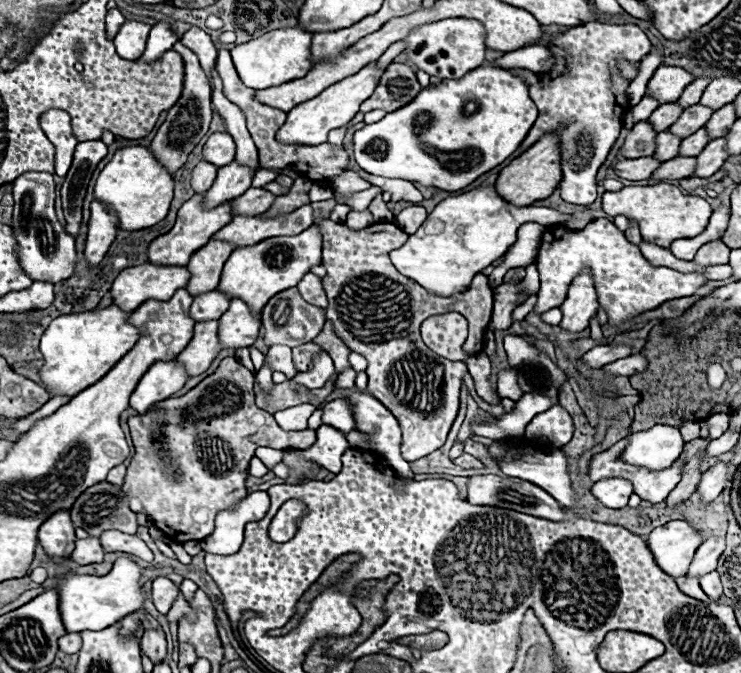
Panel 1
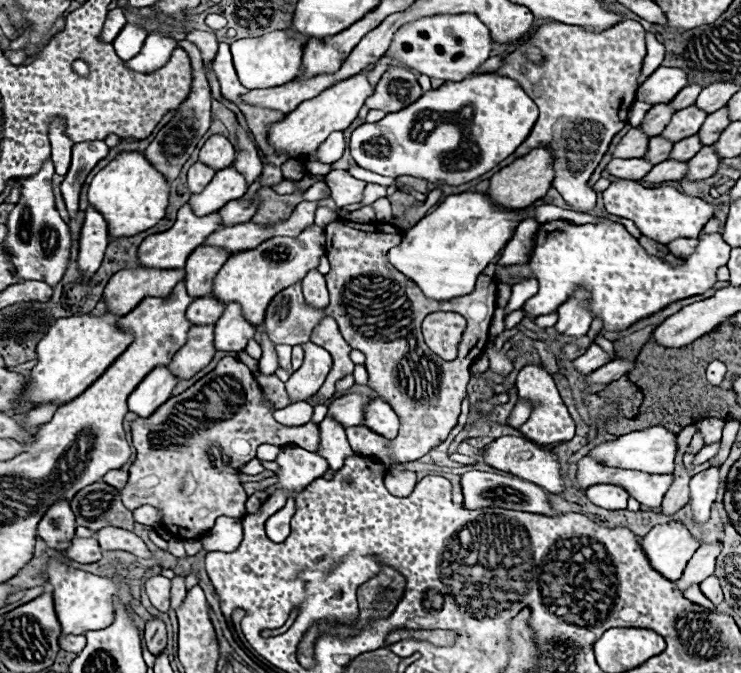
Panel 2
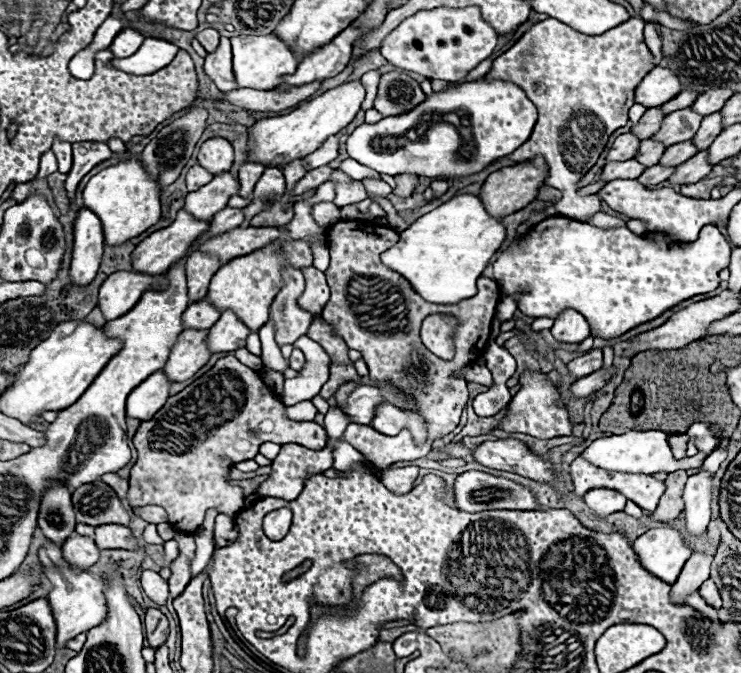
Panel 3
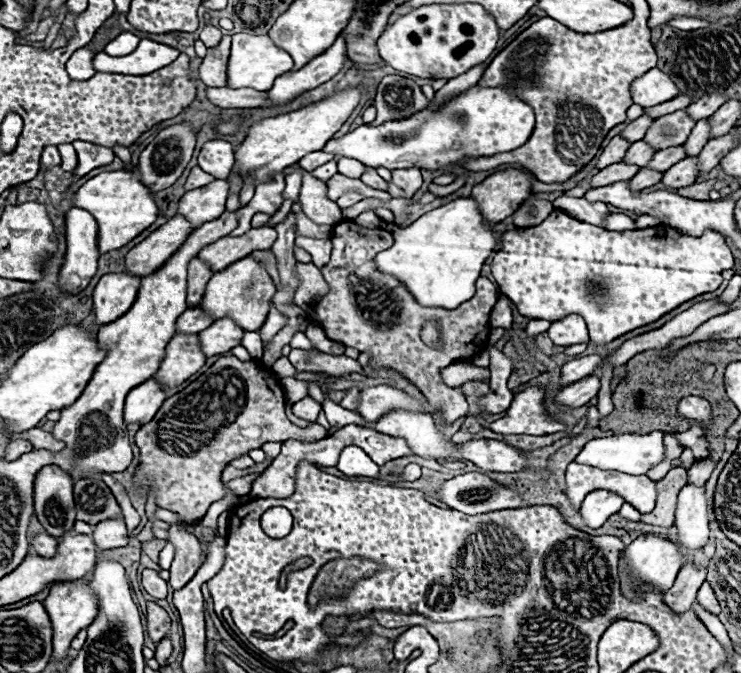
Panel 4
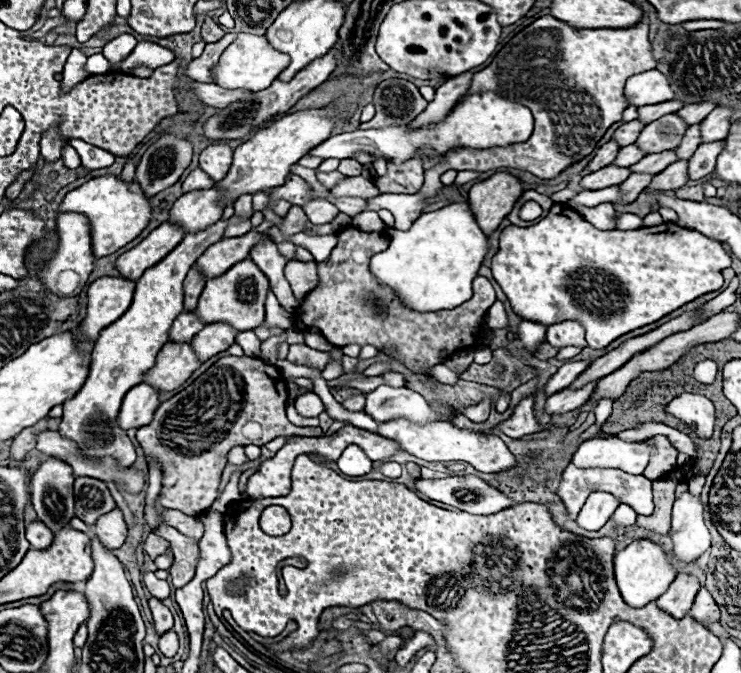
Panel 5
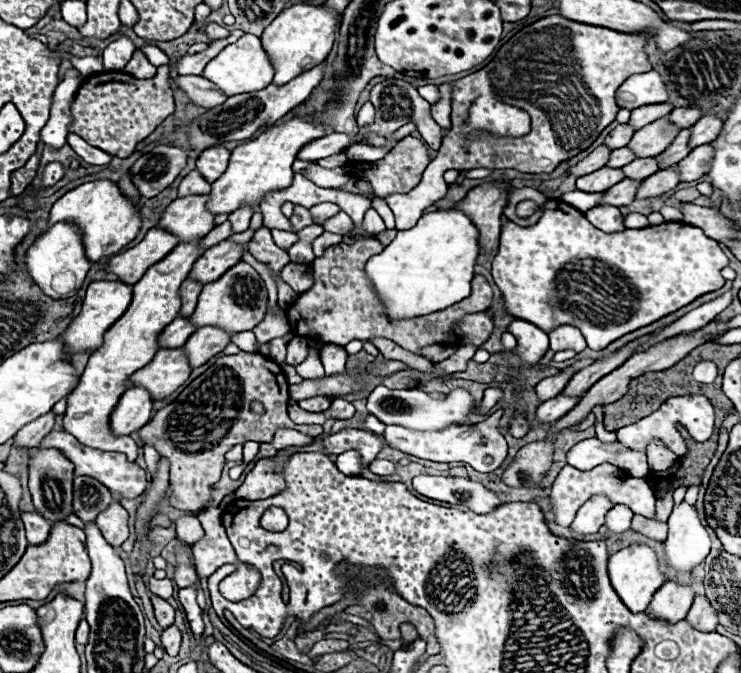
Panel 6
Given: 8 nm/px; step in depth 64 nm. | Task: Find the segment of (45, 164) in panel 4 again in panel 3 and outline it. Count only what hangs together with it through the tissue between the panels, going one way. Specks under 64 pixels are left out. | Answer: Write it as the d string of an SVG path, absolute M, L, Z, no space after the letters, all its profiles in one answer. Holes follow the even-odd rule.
M48 150L46 154L42 154L42 160L40 160L40 172L38 172L38 176L46 178L48 174L52 174L52 172L56 172L56 170L58 170L58 160L56 160L54 152L52 152L52 150Z

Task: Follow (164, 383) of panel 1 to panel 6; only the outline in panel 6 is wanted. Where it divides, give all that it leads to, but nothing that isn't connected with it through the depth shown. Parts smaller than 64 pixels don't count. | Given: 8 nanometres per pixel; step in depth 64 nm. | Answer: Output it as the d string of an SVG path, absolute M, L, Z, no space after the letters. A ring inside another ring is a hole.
M142 388L126 390L110 414L110 430L114 436L128 436L150 422L152 398Z

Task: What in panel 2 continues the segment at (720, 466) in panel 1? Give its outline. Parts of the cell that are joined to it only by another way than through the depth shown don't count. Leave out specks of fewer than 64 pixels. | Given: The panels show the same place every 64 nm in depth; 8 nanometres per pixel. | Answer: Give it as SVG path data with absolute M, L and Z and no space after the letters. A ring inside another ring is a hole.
M708 468L690 480L690 506L692 506L692 520L696 526L708 522L712 502L716 500L718 492L718 468Z

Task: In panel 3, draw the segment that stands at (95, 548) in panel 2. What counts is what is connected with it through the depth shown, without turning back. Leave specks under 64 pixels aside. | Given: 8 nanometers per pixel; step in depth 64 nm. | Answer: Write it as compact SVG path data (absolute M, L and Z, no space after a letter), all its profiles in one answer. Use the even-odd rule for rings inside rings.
M72 534L62 544L62 558L64 558L64 562L68 562L76 570L82 570L82 572L88 570L92 564L96 564L98 556L100 556L100 550L96 548L94 540L88 538L88 536Z

